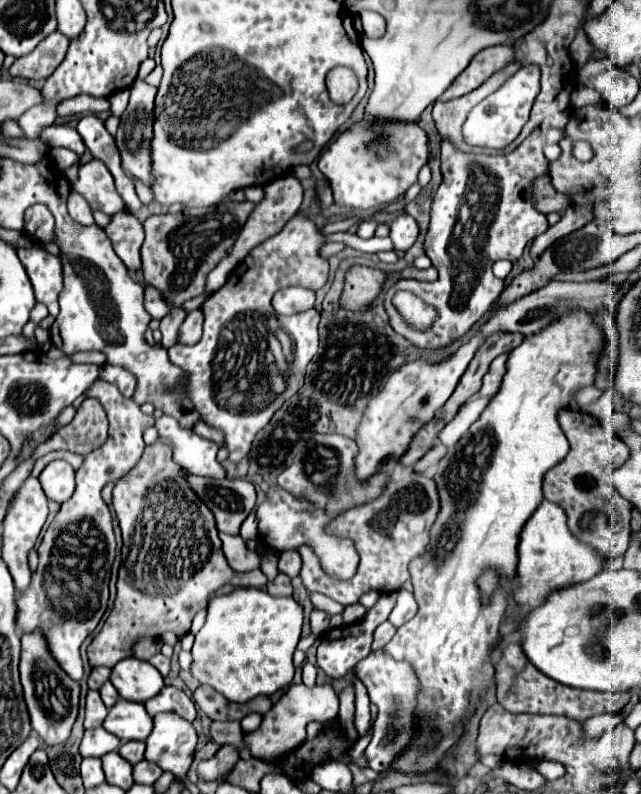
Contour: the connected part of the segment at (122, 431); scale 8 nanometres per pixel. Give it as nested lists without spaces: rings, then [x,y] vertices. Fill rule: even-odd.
[[[97,379],[87,391],[87,397],[101,401],[109,417],[109,439],[103,447],[85,457],[83,467],[77,471],[77,489],[69,501],[65,501],[49,525],[43,541],[67,549],[37,549],[39,567],[31,577],[29,589],[19,593],[17,603],[17,629],[19,633],[31,633],[35,629],[45,633],[49,641],[49,653],[65,669],[69,677],[79,681],[83,677],[83,663],[79,657],[79,647],[83,639],[93,633],[99,619],[107,609],[109,599],[109,575],[115,559],[115,535],[111,525],[111,511],[101,499],[101,489],[113,481],[117,483],[123,475],[137,465],[145,449],[143,431],[153,427],[155,417],[145,415],[133,399],[127,399],[119,389],[107,381]],[[87,527],[87,533],[85,529]],[[75,531],[75,533],[73,533]]]

